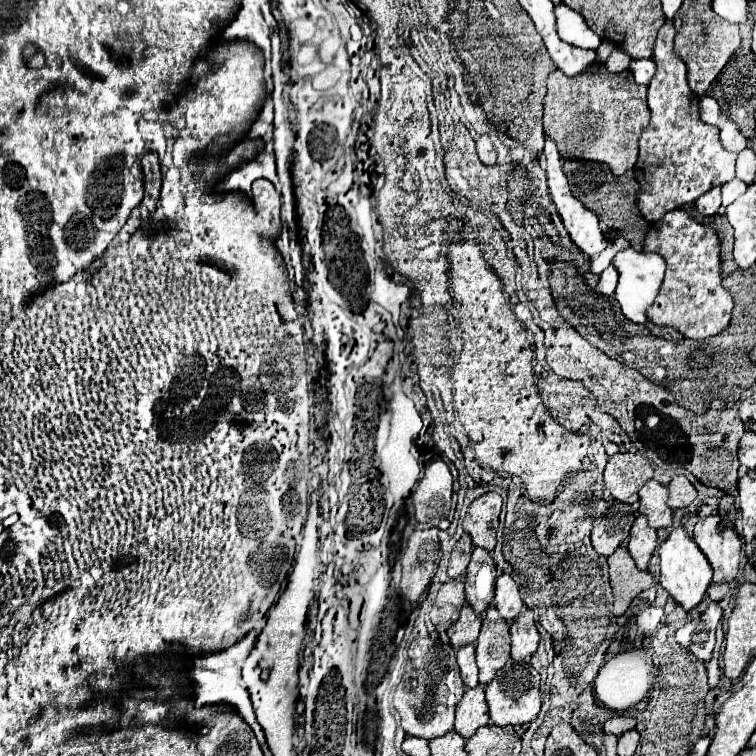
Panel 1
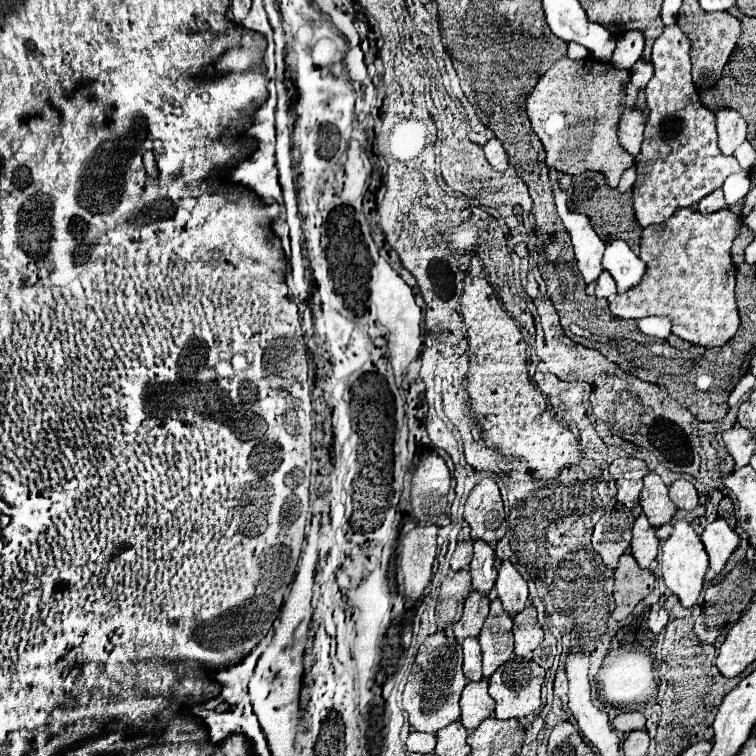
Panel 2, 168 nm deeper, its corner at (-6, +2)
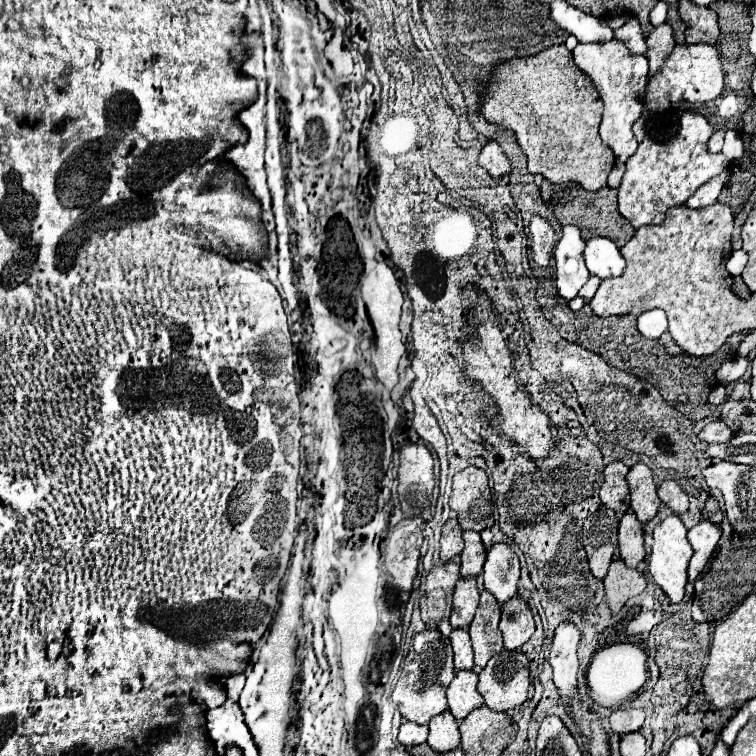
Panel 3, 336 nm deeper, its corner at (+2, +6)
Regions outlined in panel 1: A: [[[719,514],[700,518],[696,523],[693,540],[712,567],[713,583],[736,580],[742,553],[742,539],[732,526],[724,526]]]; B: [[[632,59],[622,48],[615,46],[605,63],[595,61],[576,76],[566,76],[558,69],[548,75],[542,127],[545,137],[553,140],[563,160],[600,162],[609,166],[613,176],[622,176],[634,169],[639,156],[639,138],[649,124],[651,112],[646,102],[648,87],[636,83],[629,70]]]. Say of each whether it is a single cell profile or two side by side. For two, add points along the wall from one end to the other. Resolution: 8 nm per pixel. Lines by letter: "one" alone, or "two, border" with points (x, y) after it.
A: one
B: two, border (605, 63), (604, 65), (612, 72), (628, 69)

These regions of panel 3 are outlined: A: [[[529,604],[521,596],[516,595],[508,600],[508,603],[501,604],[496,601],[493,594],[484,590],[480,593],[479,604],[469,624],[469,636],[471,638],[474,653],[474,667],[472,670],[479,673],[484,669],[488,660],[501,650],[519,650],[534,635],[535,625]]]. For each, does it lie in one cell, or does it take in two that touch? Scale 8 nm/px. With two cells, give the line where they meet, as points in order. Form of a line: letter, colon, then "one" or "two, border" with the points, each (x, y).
A: two, border (501, 605), (498, 629), (503, 648)

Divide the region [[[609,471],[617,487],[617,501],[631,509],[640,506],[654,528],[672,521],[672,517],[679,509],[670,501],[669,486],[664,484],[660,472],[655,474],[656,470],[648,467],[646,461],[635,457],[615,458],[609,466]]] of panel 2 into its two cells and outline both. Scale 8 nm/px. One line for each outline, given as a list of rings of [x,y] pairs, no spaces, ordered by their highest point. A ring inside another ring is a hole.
[[[620,457],[610,464],[609,471],[617,487],[616,499],[627,508],[639,506],[643,480],[651,472],[646,461],[635,457]]]
[[[652,469],[644,478],[643,488],[639,495],[639,506],[646,514],[650,525],[658,528],[670,523],[676,511],[679,510],[669,497],[669,486],[664,484],[660,472],[655,474]]]

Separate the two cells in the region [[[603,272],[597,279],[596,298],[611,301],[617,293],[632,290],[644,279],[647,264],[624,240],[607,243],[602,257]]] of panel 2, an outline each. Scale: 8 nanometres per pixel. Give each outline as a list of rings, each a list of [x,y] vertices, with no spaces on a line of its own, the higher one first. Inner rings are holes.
[[[624,240],[607,243],[602,257],[603,270],[608,271],[615,280],[617,293],[632,290],[644,279],[647,264],[634,253]]]
[[[603,270],[597,279],[596,283],[596,298],[605,299],[611,301],[617,295],[617,286],[615,284],[614,278],[608,273],[608,271]]]

